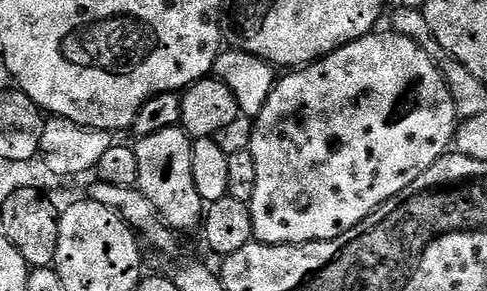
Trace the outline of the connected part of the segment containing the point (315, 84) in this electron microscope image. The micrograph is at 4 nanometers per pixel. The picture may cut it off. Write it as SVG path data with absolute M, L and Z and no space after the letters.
M390 28L384 30L384 34L379 34L380 32L366 34L364 38L358 38L337 48L332 54L326 54L325 57L302 68L284 73L287 75L284 78L282 75L276 81L261 112L254 115L255 127L250 152L257 167L257 188L249 204L253 216L254 241L264 242L270 246L300 246L306 242L333 240L349 232L349 228L357 228L357 224L361 224L365 216L381 208L381 204L393 200L397 192L405 192L405 188L409 188L409 184L413 184L413 180L417 180L421 172L433 168L435 161L452 149L455 132L461 119L453 104L453 96L443 79L443 73L439 70L439 63L430 58L415 39L404 34L396 34Z

